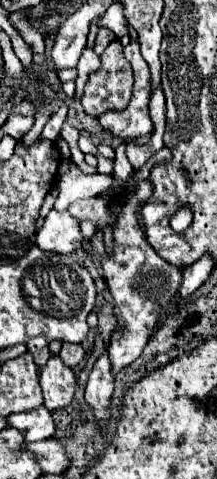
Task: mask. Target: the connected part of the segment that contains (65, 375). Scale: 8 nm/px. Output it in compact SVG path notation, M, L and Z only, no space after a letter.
M50 358L46 368L40 370L40 386L44 392L44 406L50 412L62 410L74 400L74 370L66 366L60 358Z

